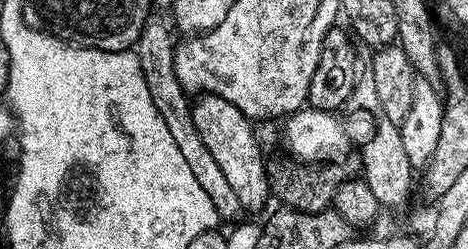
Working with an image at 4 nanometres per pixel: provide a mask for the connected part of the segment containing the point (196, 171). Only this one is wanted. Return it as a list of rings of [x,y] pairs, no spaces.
[[[157,16],[147,18],[141,35],[135,42],[134,53],[140,60],[149,96],[152,97],[152,102],[156,105],[160,116],[164,117],[164,124],[167,125],[168,132],[171,133],[172,140],[176,143],[176,148],[180,150],[184,160],[187,161],[192,176],[199,181],[200,188],[203,188],[208,198],[212,200],[212,204],[215,205],[219,219],[224,222],[226,220],[237,221],[240,218],[238,216],[243,213],[242,205],[237,199],[236,192],[229,187],[224,172],[217,167],[216,160],[213,159],[208,148],[204,147],[204,142],[196,130],[196,124],[192,121],[192,104],[188,92],[180,84],[175,72],[175,49],[175,39],[172,40],[167,26]]]

